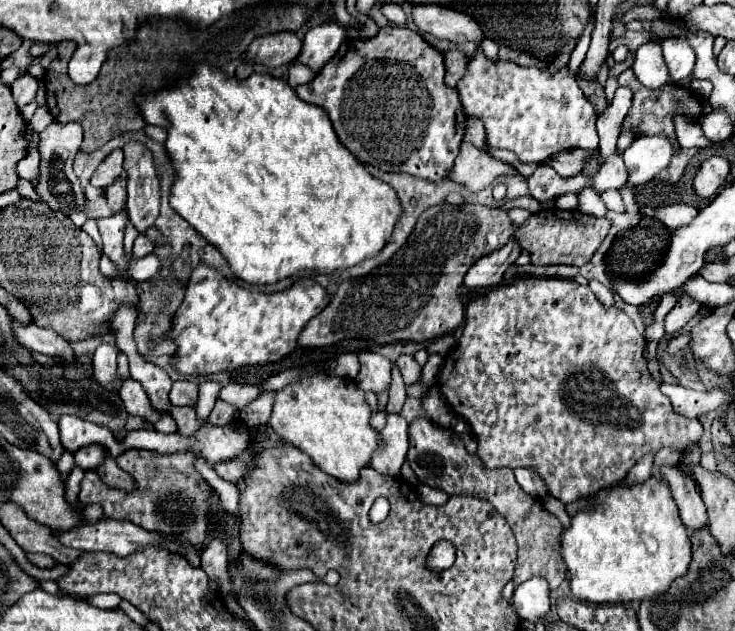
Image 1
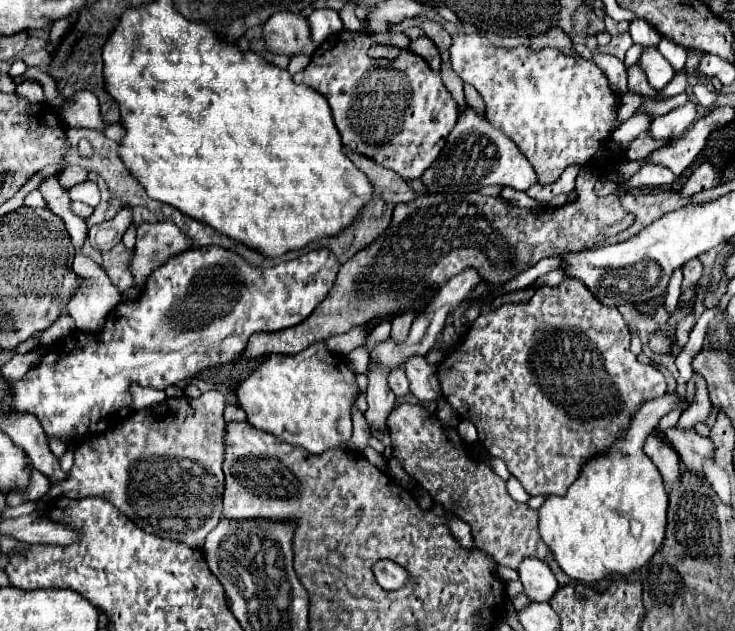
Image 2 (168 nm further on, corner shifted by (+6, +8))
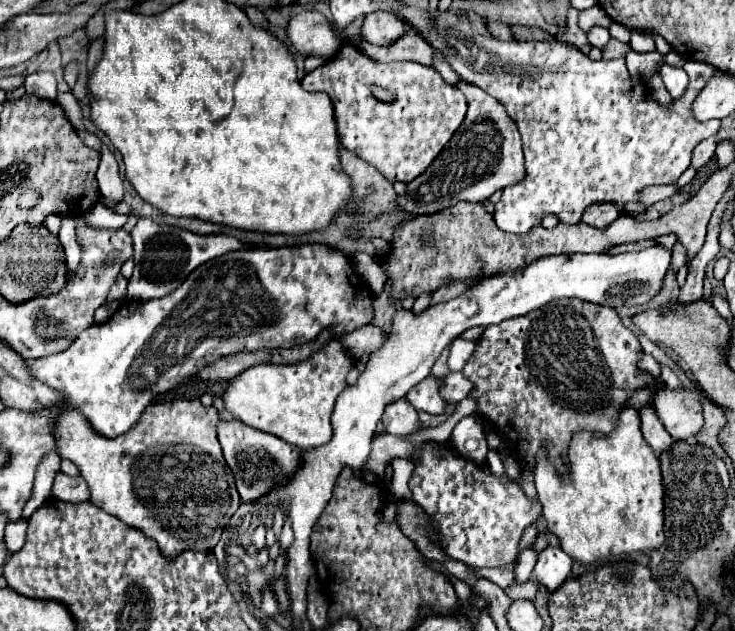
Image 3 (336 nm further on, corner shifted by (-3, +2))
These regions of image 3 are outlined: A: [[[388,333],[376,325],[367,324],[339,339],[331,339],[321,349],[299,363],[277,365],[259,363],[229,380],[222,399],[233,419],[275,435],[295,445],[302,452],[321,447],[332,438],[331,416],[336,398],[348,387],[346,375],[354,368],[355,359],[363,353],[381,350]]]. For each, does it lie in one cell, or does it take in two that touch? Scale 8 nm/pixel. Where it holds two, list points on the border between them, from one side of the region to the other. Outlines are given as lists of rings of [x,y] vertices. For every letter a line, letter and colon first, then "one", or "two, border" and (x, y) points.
A: two, border (338, 339), (345, 349), (354, 359)

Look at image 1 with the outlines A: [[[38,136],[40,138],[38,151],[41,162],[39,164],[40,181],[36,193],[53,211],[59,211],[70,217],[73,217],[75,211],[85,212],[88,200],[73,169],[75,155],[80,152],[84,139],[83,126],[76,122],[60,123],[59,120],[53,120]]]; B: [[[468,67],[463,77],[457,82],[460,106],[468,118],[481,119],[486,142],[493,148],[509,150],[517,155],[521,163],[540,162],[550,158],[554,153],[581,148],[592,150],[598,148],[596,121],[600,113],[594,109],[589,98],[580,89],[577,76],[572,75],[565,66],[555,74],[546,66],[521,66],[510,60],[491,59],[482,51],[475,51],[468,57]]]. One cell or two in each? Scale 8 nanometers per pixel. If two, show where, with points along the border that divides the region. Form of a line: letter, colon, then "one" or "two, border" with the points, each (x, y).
A: one
B: one

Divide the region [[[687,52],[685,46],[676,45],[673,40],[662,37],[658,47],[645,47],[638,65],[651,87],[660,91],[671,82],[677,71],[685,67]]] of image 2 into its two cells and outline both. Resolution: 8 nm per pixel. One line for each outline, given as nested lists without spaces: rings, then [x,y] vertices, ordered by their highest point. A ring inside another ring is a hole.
[[[662,37],[656,48],[660,51],[661,56],[665,57],[665,60],[673,66],[676,72],[685,67],[688,55],[685,46],[676,45],[673,40]]]
[[[645,47],[639,56],[638,65],[645,73],[647,82],[658,91],[667,86],[676,73],[656,47]]]

